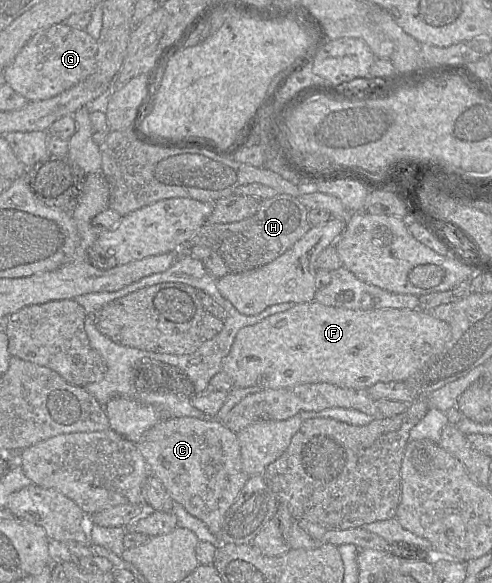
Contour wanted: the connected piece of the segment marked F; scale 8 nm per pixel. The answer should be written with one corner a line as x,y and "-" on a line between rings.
314,300
298,303
287,311
241,328
221,370
231,377
236,388
280,389
326,382
346,388
368,389
377,383
406,380
438,354
450,337
449,324
437,319
431,312
406,308
347,309
323,305

